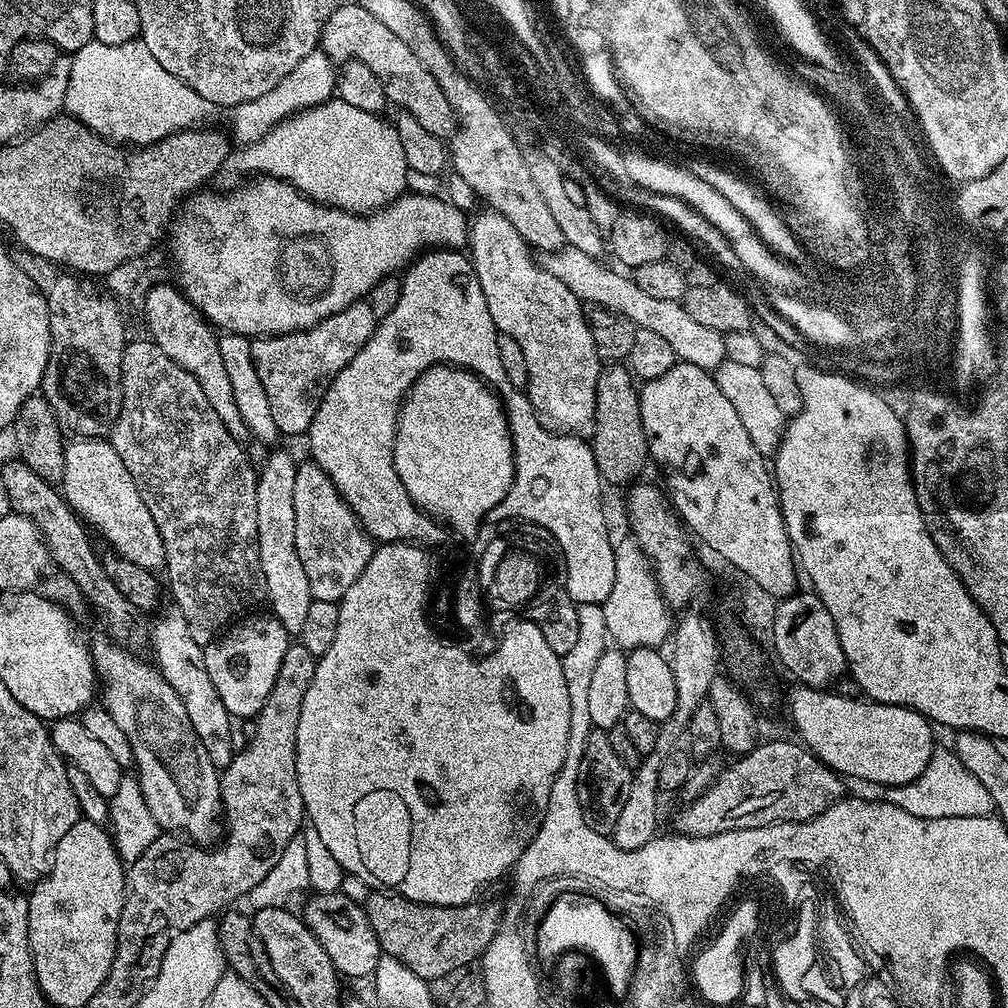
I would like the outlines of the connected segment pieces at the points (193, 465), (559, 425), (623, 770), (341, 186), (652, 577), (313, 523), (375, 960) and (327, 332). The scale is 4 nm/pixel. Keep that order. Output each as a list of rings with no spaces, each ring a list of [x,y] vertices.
[[[151,338],[144,340],[129,339],[124,346],[124,357],[122,358],[122,406],[116,419],[116,425],[112,427],[110,442],[122,458],[126,470],[130,470],[130,478],[134,478],[134,486],[138,486],[138,494],[142,502],[146,502],[146,510],[150,510],[150,518],[154,518],[154,526],[158,526],[158,534],[162,534],[164,543],[164,568],[168,572],[166,576],[166,588],[172,591],[175,607],[180,609],[180,613],[186,618],[186,626],[190,626],[190,638],[202,646],[215,640],[235,621],[243,617],[255,604],[263,605],[268,595],[266,578],[262,574],[262,562],[258,558],[258,494],[256,493],[257,469],[252,468],[248,461],[248,456],[244,453],[245,445],[241,441],[235,440],[226,430],[222,418],[214,414],[214,406],[206,402],[206,394],[202,394],[202,386],[178,362],[166,358],[162,350]]]
[[[491,210],[480,212],[470,220],[468,230],[468,239],[470,241],[470,259],[473,270],[478,274],[478,282],[482,286],[482,294],[486,294],[486,306],[490,306],[490,318],[496,323],[497,329],[501,333],[509,335],[518,342],[518,346],[522,348],[523,357],[526,358],[526,374],[528,375],[528,387],[526,395],[532,403],[532,408],[536,411],[536,416],[540,419],[540,424],[544,428],[549,428],[549,433],[559,434],[564,438],[575,438],[578,440],[588,440],[595,432],[595,390],[598,385],[598,376],[602,367],[602,361],[598,350],[594,346],[594,338],[590,338],[590,330],[588,329],[588,320],[584,316],[584,308],[582,301],[577,298],[571,290],[566,286],[562,286],[562,282],[558,282],[558,278],[554,278],[554,274],[550,274],[542,267],[534,255],[533,249],[520,237],[518,230],[514,230],[514,226],[510,226],[510,222],[506,222],[506,218],[502,218],[502,214]]]
[[[593,730],[586,739],[586,750],[583,751],[578,771],[578,804],[590,829],[600,835],[611,837],[614,826],[618,826],[622,806],[626,806],[626,798],[630,795],[633,779],[633,769],[626,767],[622,758],[614,754],[614,746],[610,742],[608,732]]]
[[[333,98],[313,108],[307,108],[287,116],[278,126],[271,128],[265,136],[247,145],[237,158],[238,167],[252,173],[273,176],[276,180],[284,180],[293,184],[299,192],[309,196],[318,204],[326,204],[329,208],[341,208],[344,212],[367,214],[384,208],[405,195],[408,186],[408,163],[402,151],[402,142],[398,140],[395,123],[384,121],[383,115],[358,110],[358,106],[350,106],[350,102]]]
[[[631,538],[617,539],[614,547],[614,590],[610,590],[610,598],[606,598],[603,604],[609,637],[624,650],[659,649],[660,643],[669,639],[674,620],[668,617],[670,609],[660,593],[656,575],[652,572],[652,564]]]
[[[311,462],[297,463],[294,474],[294,546],[298,546],[298,559],[306,569],[312,599],[322,602],[339,602],[358,582],[374,551],[372,537],[338,494],[326,470]]]
[[[343,891],[316,892],[312,896],[312,908],[302,912],[302,919],[314,938],[318,938],[322,950],[330,954],[330,962],[341,977],[360,980],[363,976],[371,977],[375,973],[382,953],[378,934],[374,934],[374,926],[370,926],[370,918],[366,918],[363,907],[344,895]]]
[[[363,299],[347,304],[338,314],[309,329],[261,336],[251,341],[253,364],[281,437],[303,437],[307,433],[332,379],[346,367],[350,358],[354,358],[354,354],[358,354],[358,350],[362,350],[362,346],[366,346],[377,323],[374,310],[370,310],[367,299]]]

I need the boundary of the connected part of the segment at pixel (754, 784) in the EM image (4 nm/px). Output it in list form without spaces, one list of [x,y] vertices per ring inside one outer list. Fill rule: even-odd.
[[[765,739],[763,742],[756,745],[756,749],[753,752],[743,753],[728,769],[721,771],[717,775],[715,781],[711,786],[707,788],[701,796],[695,796],[692,800],[687,801],[683,806],[684,809],[676,816],[676,828],[675,831],[681,836],[713,836],[714,834],[722,834],[723,832],[729,832],[730,830],[738,830],[739,828],[761,828],[762,826],[770,826],[771,824],[797,824],[803,820],[809,822],[815,821],[818,814],[822,814],[830,806],[834,806],[841,800],[845,795],[844,784],[845,781],[842,779],[839,772],[836,772],[832,768],[827,768],[824,763],[818,759],[815,754],[809,752],[804,747],[803,743],[795,742],[791,744],[788,740],[768,740]]]

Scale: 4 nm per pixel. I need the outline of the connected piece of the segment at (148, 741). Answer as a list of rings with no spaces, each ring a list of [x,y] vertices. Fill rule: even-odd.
[[[105,638],[100,640],[95,645],[91,645],[90,651],[92,653],[92,664],[96,668],[96,675],[98,677],[99,687],[102,689],[102,696],[104,692],[104,700],[102,706],[110,714],[110,718],[114,718],[114,722],[118,722],[123,732],[126,733],[126,738],[130,741],[130,748],[134,750],[134,758],[136,759],[134,768],[138,773],[140,782],[140,789],[146,798],[146,806],[150,806],[150,814],[154,814],[154,822],[158,822],[161,830],[167,830],[172,834],[183,834],[187,839],[201,845],[208,846],[213,842],[219,841],[222,836],[222,805],[220,803],[220,778],[221,773],[210,762],[210,754],[206,754],[206,746],[202,746],[202,742],[198,738],[198,734],[194,730],[194,726],[190,726],[190,714],[186,714],[186,706],[182,706],[182,698],[178,698],[178,694],[174,694],[174,686],[170,686],[170,682],[166,682],[166,678],[162,678],[160,669],[148,664],[144,660],[139,660],[135,651],[121,647],[119,644],[113,642],[111,639]]]

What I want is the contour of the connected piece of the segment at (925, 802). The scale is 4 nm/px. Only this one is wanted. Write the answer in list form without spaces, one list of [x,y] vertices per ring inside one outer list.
[[[937,747],[931,753],[930,762],[926,762],[926,770],[914,778],[914,782],[894,784],[885,787],[882,799],[888,804],[898,806],[906,810],[906,814],[914,814],[914,818],[978,818],[979,816],[991,816],[994,809],[990,790],[962,766],[955,751],[951,747]]]

